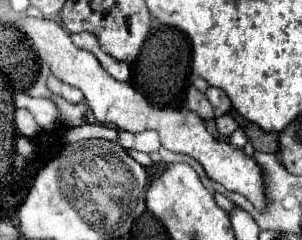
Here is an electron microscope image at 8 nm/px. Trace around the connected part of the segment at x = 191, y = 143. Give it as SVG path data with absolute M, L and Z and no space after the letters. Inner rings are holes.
M22 17L16 21L16 27L28 39L40 65L46 65L52 71L52 75L56 75L70 87L76 87L82 91L96 121L114 125L114 127L130 131L130 133L138 133L144 129L156 129L162 145L168 151L186 153L186 155L194 157L204 167L204 171L210 179L222 183L228 191L236 191L236 193L244 195L256 209L266 207L266 175L262 173L260 165L252 157L248 157L240 147L216 141L206 131L206 125L198 117L198 113L194 113L190 109L156 107L150 101L146 101L146 97L140 91L136 91L130 83L114 81L102 69L102 65L98 65L98 59L92 53L76 49L72 45L70 33L66 33L66 29L62 29L62 25L54 19Z

